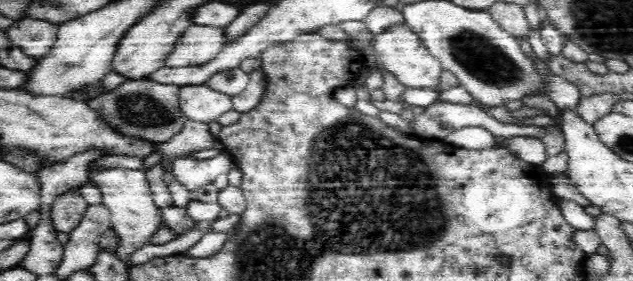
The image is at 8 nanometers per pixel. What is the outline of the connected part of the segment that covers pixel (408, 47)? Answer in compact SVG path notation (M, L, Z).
M394 25L373 38L373 52L378 54L378 67L392 73L407 88L435 88L440 91L442 66L431 56L418 35L404 25Z

